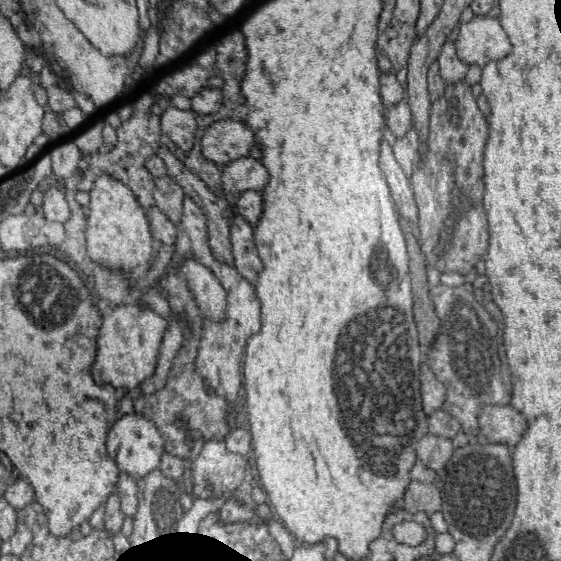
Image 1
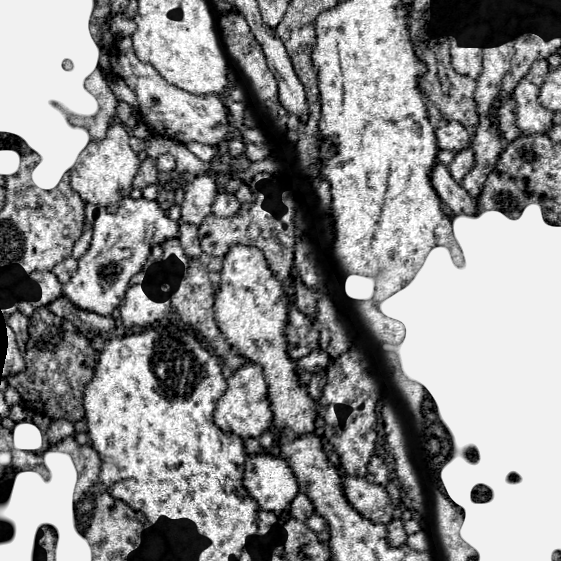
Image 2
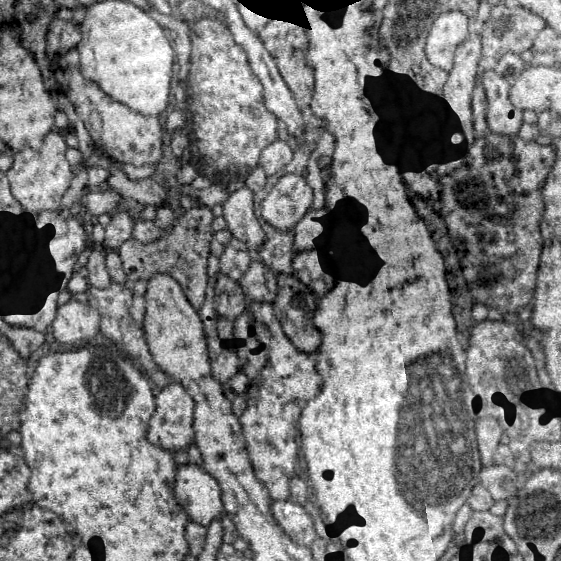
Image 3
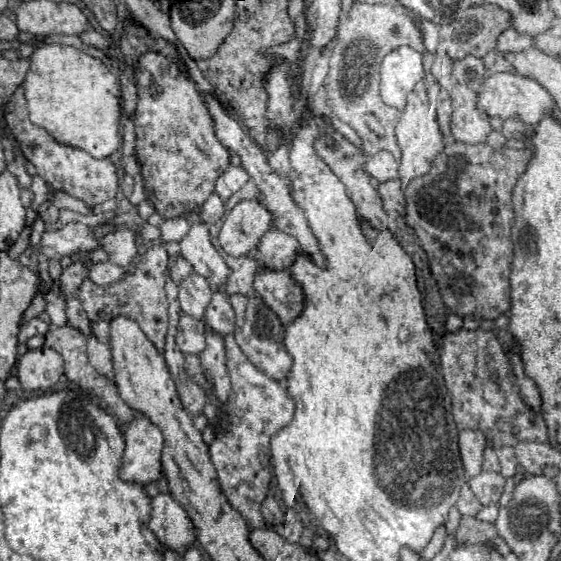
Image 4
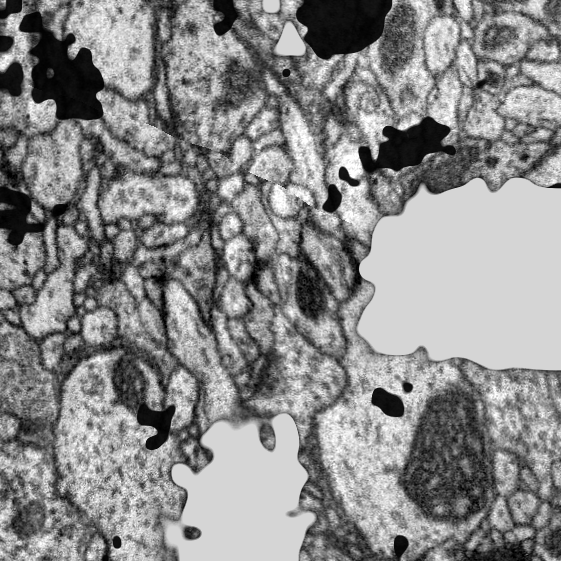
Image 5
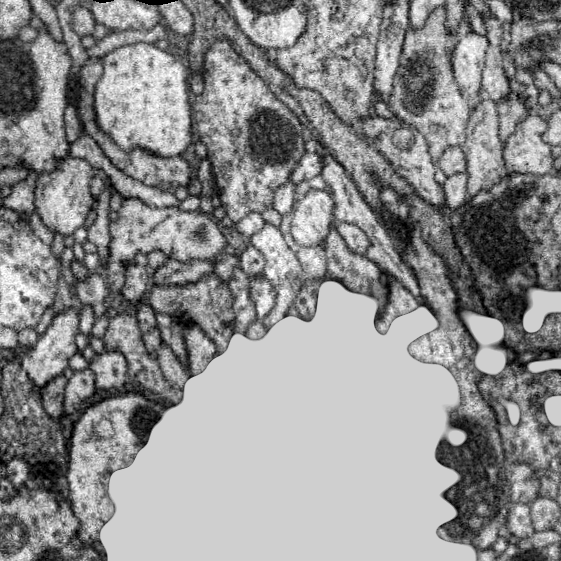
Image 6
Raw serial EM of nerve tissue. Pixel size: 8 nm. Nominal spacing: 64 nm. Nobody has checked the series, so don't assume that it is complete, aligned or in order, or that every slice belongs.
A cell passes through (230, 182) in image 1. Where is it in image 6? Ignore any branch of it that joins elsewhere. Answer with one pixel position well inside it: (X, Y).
(357, 241)

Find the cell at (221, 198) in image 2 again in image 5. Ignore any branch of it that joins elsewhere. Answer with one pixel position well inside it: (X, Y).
(160, 235)

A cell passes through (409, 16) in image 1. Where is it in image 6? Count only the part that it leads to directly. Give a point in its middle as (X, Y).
(470, 58)

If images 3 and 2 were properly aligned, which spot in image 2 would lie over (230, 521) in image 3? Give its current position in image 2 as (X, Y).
(302, 501)

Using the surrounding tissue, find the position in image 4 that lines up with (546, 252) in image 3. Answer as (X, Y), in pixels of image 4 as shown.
(519, 256)

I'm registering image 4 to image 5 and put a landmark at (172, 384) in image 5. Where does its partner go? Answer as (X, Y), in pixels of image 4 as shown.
(131, 433)

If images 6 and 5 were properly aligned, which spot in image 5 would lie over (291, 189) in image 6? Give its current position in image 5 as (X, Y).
(250, 139)

